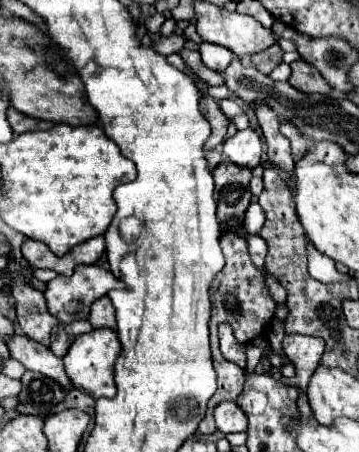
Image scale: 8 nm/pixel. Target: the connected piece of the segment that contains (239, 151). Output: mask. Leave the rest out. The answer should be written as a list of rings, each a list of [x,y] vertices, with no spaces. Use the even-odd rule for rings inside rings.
[[[252,129],[236,131],[236,135],[232,135],[232,137],[224,143],[222,153],[224,153],[226,159],[230,159],[232,163],[236,163],[236,165],[240,165],[240,167],[254,169],[256,165],[260,165],[262,141],[260,141],[260,137],[258,137]]]

